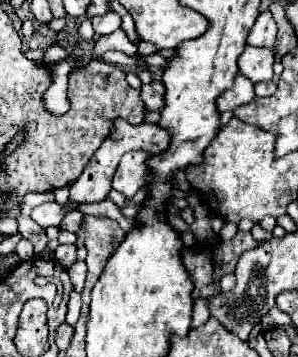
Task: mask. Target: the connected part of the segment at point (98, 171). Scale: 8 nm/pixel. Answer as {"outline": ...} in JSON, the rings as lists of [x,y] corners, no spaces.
{"outline":[[[115,118],[111,122],[111,130],[107,134],[107,138],[103,140],[103,144],[95,150],[95,154],[89,158],[89,162],[85,164],[81,176],[69,186],[71,194],[69,198],[77,204],[83,204],[83,202],[101,202],[107,198],[109,190],[111,190],[111,174],[115,172],[115,166],[119,164],[121,156],[129,150],[147,150],[149,154],[155,154],[155,152],[163,152],[167,148],[167,142],[169,142],[169,134],[167,130],[159,128],[157,124],[147,124],[147,122],[141,122],[141,124],[129,124],[125,122],[123,118]]]}

